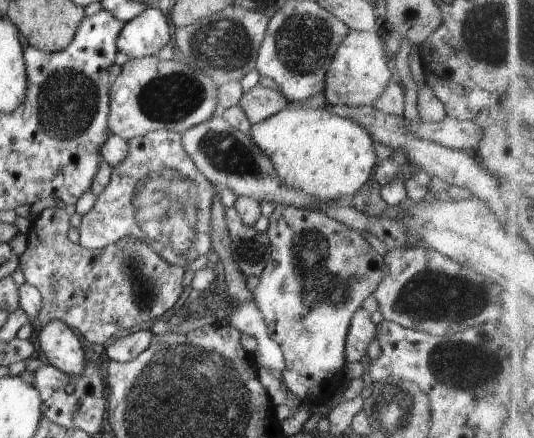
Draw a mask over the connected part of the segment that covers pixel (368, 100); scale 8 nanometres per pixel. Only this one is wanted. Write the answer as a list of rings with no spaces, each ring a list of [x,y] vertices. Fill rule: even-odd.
[[[350,30],[327,70],[324,94],[331,107],[373,107],[391,83],[387,44],[379,30]]]

